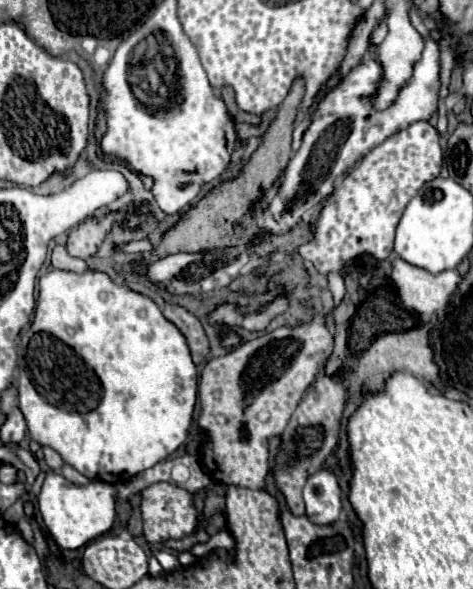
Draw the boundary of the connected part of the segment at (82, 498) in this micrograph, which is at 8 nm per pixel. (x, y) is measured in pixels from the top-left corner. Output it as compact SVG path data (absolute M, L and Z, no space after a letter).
M49 472L45 482L43 482L43 488L41 488L39 496L37 496L37 506L39 506L41 518L43 518L45 526L47 526L47 530L53 534L55 542L63 550L77 550L77 548L85 546L87 542L91 542L91 540L99 538L101 534L109 532L113 522L115 522L115 490L107 482L89 482L89 486L75 486L73 482L65 480L61 474Z

